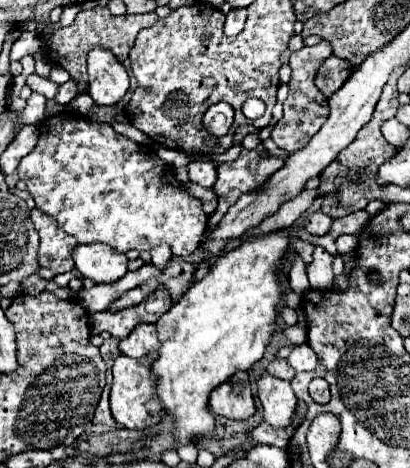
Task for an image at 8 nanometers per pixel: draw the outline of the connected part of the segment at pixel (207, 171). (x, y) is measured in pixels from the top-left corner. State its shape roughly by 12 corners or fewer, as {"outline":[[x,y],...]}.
{"outline":[[191,162],[189,180],[211,188],[217,180],[213,162]]}

